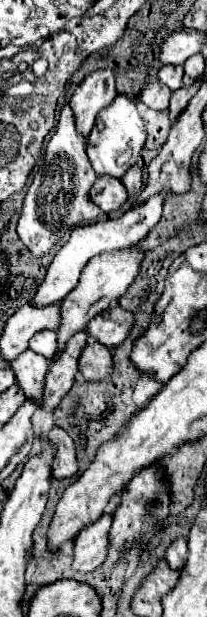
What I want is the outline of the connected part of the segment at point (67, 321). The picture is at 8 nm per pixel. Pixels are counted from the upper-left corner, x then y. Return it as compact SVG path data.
M137 243L137 245L125 247L125 249L101 253L85 265L79 285L63 299L63 305L61 305L61 327L57 331L57 335L59 335L59 339L57 339L59 349L57 351L61 351L65 347L65 341L71 335L85 329L91 317L95 317L97 313L103 313L105 309L111 309L111 303L119 301L125 295L125 291L131 287L131 283L137 279L137 275L141 271L141 263L145 259L145 253L147 251Z

